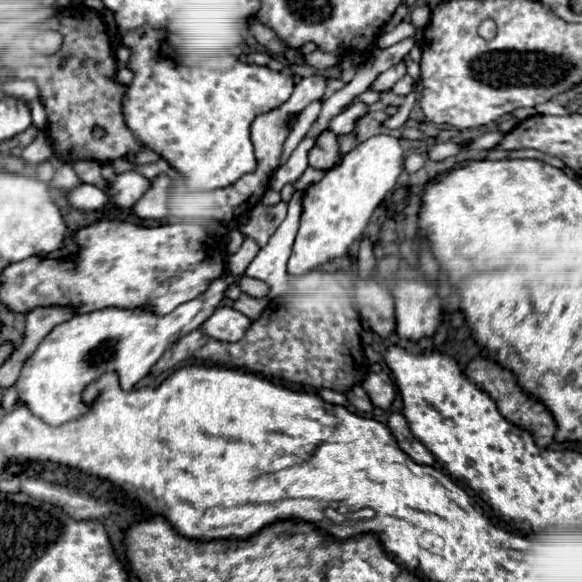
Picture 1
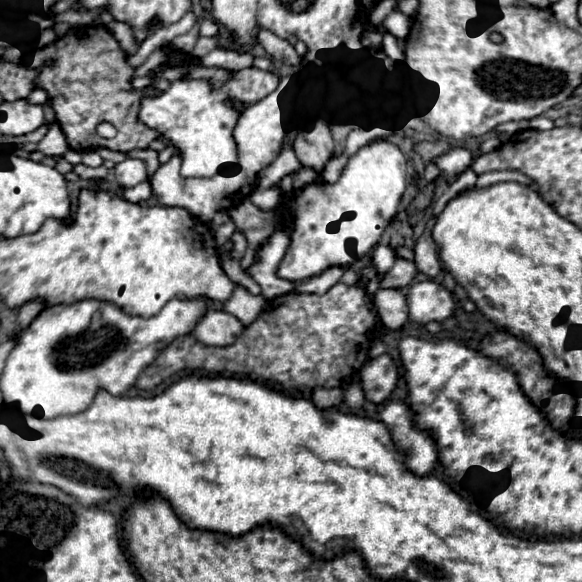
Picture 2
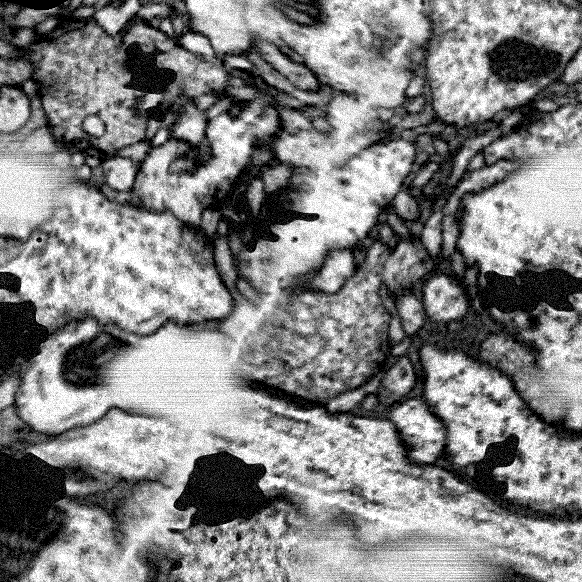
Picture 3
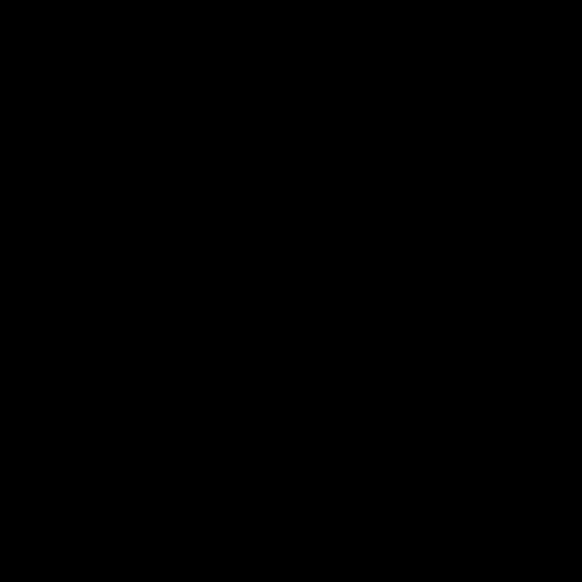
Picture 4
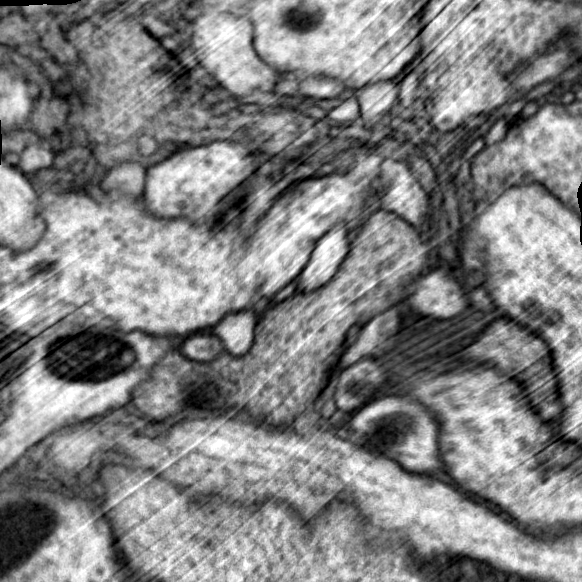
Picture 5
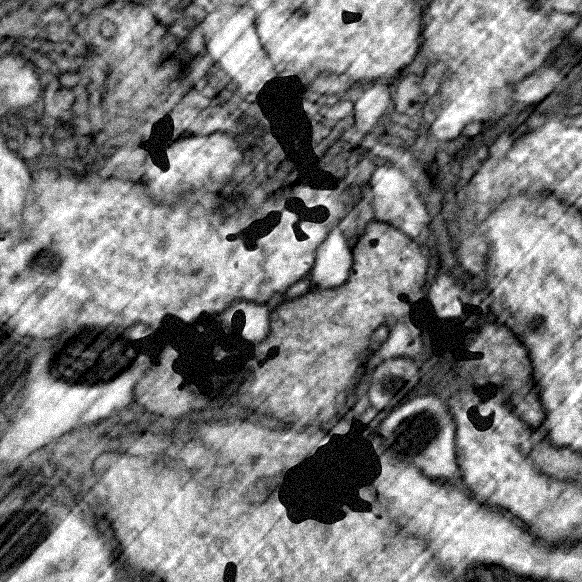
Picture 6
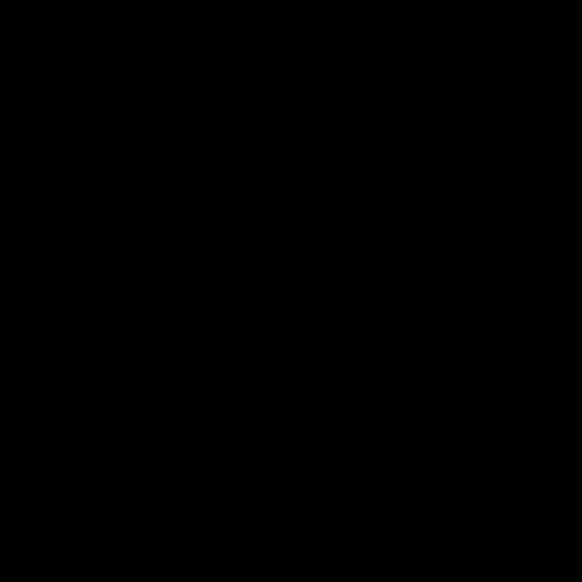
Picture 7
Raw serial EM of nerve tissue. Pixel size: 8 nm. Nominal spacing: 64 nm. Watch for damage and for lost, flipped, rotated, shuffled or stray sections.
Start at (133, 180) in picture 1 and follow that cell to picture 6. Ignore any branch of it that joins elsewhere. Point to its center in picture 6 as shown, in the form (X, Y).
(125, 162)

